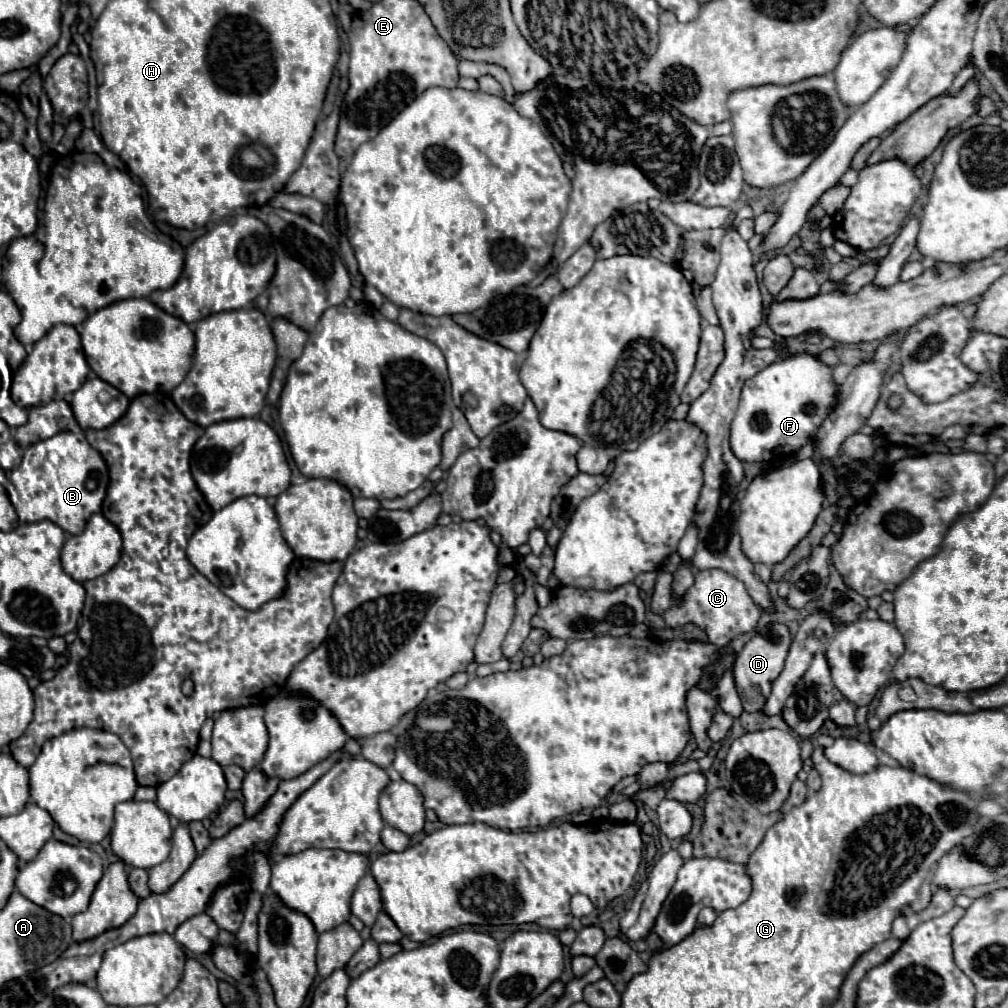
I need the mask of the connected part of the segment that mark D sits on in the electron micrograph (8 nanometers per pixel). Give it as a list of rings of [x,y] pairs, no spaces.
[[[774,623],[774,625],[766,627],[764,631],[756,633],[744,645],[744,649],[738,653],[738,657],[734,661],[734,667],[732,667],[732,675],[734,675],[734,683],[736,683],[738,695],[742,699],[744,711],[752,713],[752,711],[760,711],[762,709],[762,705],[766,703],[766,699],[770,695],[770,689],[772,689],[774,679],[784,669],[784,659],[788,655],[790,643],[792,643],[792,637],[790,637],[788,627],[786,625],[780,625],[780,623]]]

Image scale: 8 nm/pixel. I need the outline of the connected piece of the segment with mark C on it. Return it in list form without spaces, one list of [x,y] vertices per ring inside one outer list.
[[[708,569],[708,571],[700,571],[696,575],[696,581],[684,595],[682,603],[672,605],[664,613],[664,621],[666,621],[666,625],[672,623],[670,627],[682,627],[686,623],[694,623],[708,635],[712,645],[726,647],[738,635],[754,631],[760,615],[762,615],[762,611],[752,601],[746,587],[742,585],[742,581],[738,581],[736,577],[732,577],[730,573],[726,573],[722,569]]]

